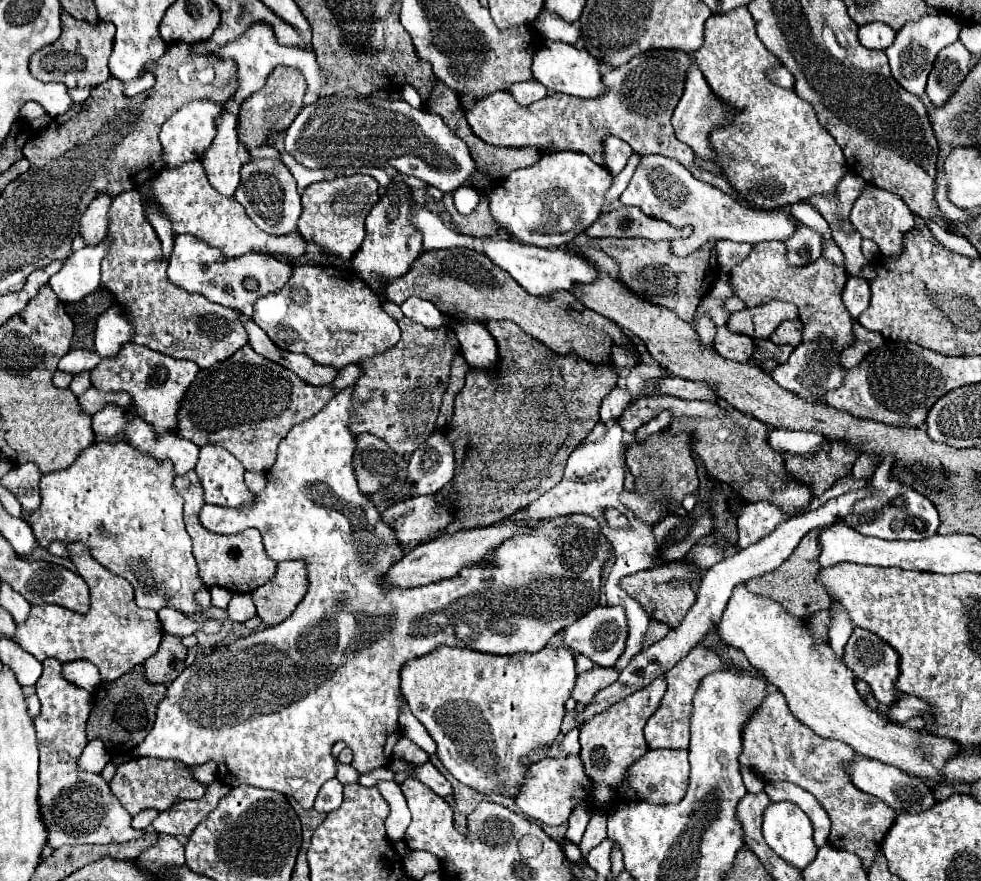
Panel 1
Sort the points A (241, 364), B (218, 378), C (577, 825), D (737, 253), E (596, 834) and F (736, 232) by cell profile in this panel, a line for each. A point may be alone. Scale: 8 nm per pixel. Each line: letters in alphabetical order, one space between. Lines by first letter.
A B
C
D
E
F

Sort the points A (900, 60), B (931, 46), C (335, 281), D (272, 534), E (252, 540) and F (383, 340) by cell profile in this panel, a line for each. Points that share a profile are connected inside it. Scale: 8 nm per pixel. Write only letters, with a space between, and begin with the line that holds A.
A B
C F
D
E

